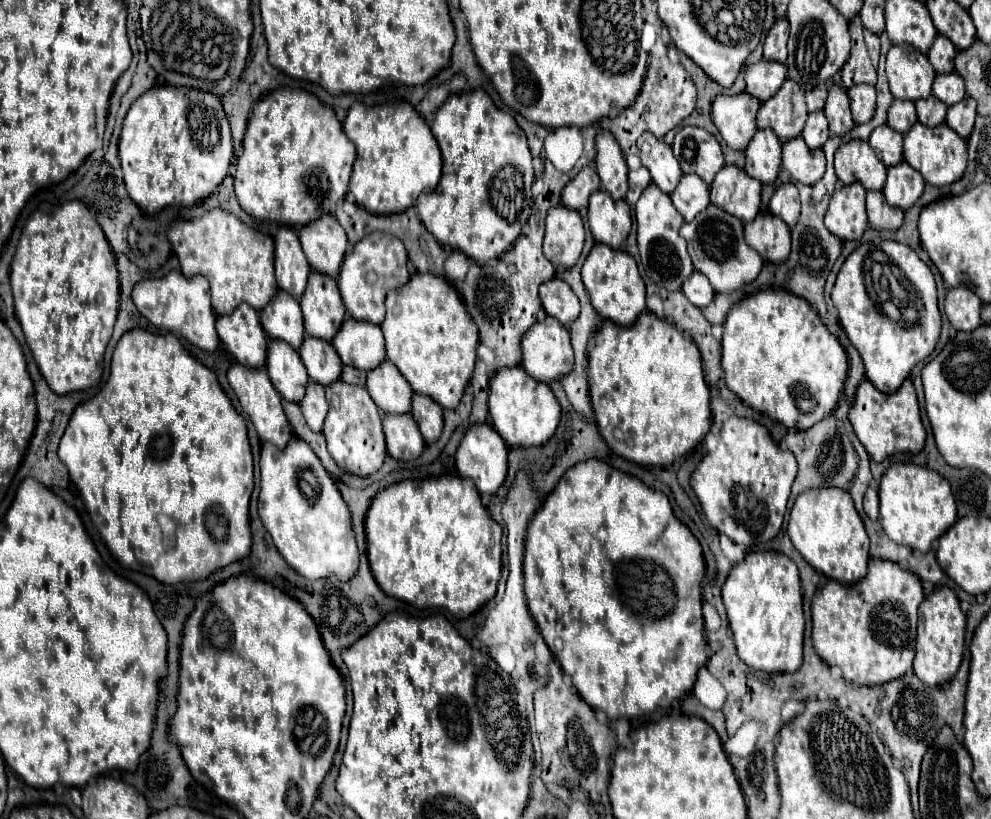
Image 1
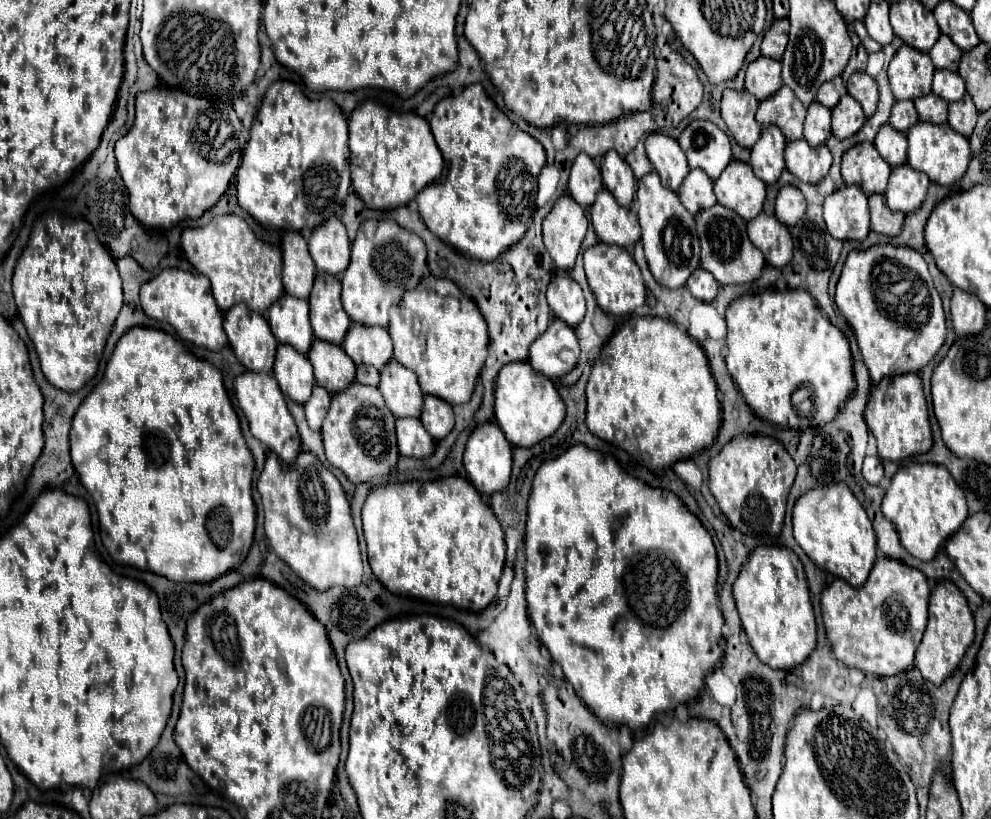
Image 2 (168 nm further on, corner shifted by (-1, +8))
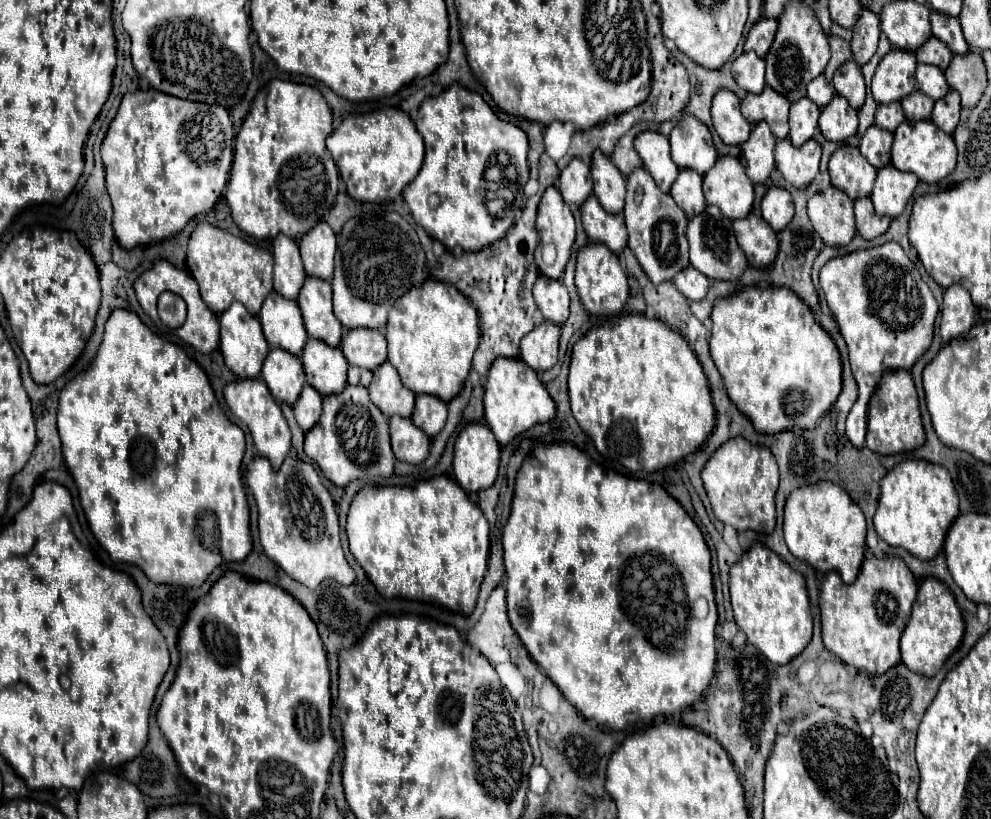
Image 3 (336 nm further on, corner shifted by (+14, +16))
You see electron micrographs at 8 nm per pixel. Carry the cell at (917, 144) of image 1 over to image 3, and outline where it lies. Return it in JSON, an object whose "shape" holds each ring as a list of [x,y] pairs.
{"shape":[[[906,120],[894,132],[892,164],[900,172],[912,172],[922,182],[936,184],[956,168],[956,144],[950,134],[940,132],[940,128],[936,128],[936,124],[932,124],[930,120],[924,120],[924,122]]]}

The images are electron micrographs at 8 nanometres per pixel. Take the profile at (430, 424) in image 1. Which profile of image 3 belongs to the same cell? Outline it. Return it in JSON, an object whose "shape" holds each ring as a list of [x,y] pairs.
{"shape":[[[416,396],[412,422],[430,438],[434,438],[446,424],[446,404],[436,396]]]}

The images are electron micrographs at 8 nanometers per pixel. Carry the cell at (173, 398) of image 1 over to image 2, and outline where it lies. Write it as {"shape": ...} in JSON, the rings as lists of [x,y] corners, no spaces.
{"shape":[[[135,326],[121,336],[105,368],[103,380],[77,408],[71,420],[69,440],[71,440],[71,460],[75,466],[75,472],[79,474],[81,484],[91,494],[99,514],[101,542],[115,562],[149,570],[175,582],[213,582],[215,578],[223,576],[231,568],[237,568],[247,558],[249,548],[253,544],[253,532],[255,532],[255,504],[251,496],[253,458],[243,438],[239,416],[233,410],[231,400],[223,388],[221,372],[213,364],[199,360],[189,350],[185,350],[171,334],[157,328]]]}

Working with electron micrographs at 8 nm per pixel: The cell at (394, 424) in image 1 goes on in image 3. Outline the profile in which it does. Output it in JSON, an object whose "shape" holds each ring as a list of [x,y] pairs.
{"shape":[[[392,416],[390,436],[392,436],[392,450],[396,460],[408,464],[420,464],[428,458],[430,438],[424,436],[424,432],[420,432],[420,428],[416,428],[410,418]]]}

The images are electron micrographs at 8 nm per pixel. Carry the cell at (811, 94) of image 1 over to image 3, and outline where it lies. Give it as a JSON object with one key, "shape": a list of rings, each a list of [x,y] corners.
{"shape":[[[818,76],[814,78],[810,84],[808,84],[808,98],[818,106],[818,108],[824,108],[830,104],[830,100],[834,98],[834,88],[832,84],[824,78],[824,76]]]}

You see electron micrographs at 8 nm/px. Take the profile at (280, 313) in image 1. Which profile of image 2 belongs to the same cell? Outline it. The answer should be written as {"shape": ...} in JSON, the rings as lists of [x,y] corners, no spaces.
{"shape":[[[283,294],[267,310],[267,320],[277,342],[291,344],[295,350],[307,354],[307,348],[311,346],[311,340],[313,340],[307,300]]]}

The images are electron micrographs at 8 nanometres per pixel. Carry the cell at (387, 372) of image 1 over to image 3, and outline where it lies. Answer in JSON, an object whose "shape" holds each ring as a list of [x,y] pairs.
{"shape":[[[382,364],[374,370],[374,378],[370,384],[370,400],[390,418],[402,416],[410,418],[414,410],[414,392],[408,392],[400,384],[400,376],[392,364]]]}

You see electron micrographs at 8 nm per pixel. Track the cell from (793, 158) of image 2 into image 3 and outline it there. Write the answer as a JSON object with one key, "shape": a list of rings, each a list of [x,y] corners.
{"shape":[[[780,140],[776,144],[776,168],[794,188],[806,188],[818,174],[820,154],[816,140],[808,140],[800,148],[792,146],[790,140]]]}

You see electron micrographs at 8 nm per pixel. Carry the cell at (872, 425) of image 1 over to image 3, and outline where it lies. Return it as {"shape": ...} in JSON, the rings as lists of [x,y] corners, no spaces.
{"shape":[[[908,370],[888,372],[888,376],[880,382],[876,396],[872,396],[872,404],[868,406],[868,432],[866,432],[866,446],[872,452],[882,456],[892,456],[908,450],[916,450],[924,446],[926,434],[920,418],[918,394],[914,388],[912,374]]]}

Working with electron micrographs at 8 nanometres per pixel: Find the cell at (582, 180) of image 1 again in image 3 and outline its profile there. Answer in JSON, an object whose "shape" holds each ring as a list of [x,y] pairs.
{"shape":[[[572,158],[558,178],[558,190],[566,204],[582,206],[592,194],[590,166],[584,164],[580,158]]]}

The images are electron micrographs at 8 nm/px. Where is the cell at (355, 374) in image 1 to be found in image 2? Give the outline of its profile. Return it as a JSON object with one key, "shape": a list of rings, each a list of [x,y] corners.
{"shape":[[[357,366],[357,374],[355,380],[367,386],[377,386],[379,384],[379,370],[371,368],[371,366]]]}

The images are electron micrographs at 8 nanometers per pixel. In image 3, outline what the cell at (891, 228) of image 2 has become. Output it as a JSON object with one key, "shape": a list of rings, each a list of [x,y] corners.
{"shape":[[[870,198],[856,200],[854,214],[856,214],[856,230],[864,240],[874,240],[876,236],[884,234],[890,226],[888,216],[876,216]]]}

